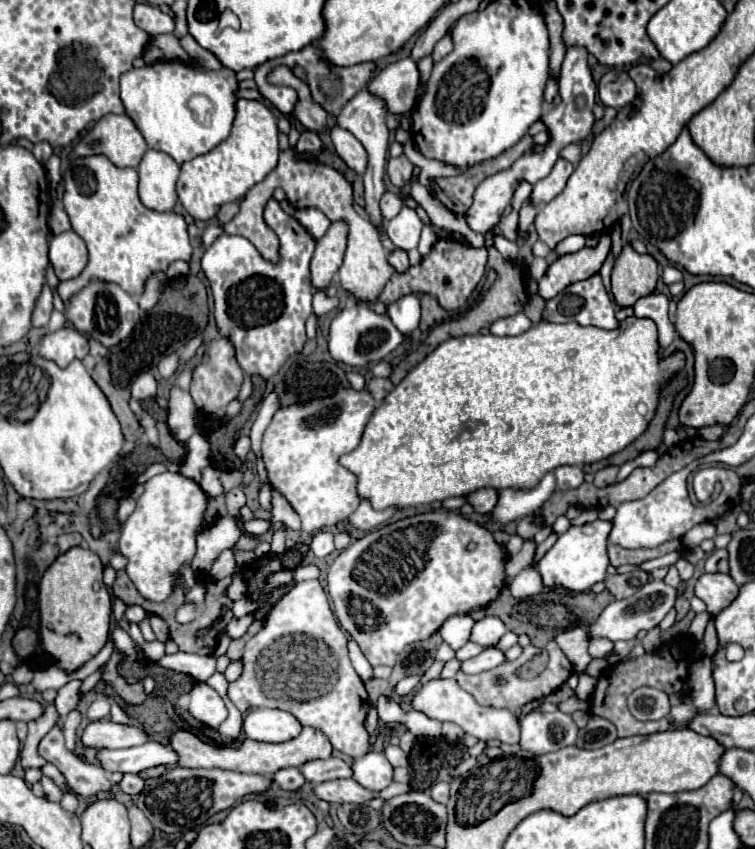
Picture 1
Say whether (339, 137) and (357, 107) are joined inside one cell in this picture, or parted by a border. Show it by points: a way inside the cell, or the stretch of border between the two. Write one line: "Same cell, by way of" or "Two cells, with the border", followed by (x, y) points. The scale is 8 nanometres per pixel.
Two cells, with the border (337, 125), (341, 129), (348, 130), (350, 134), (353, 134), (366, 149), (369, 162), (363, 175)

